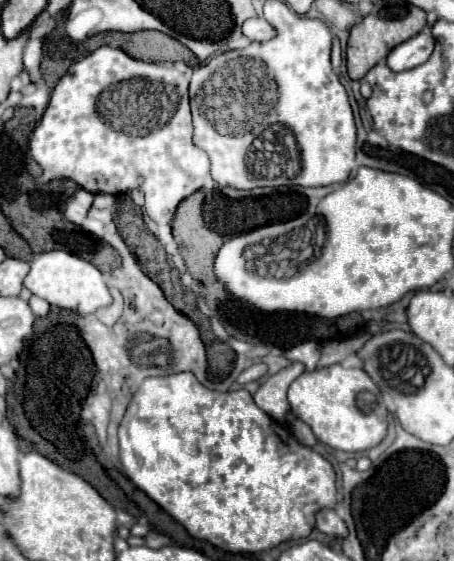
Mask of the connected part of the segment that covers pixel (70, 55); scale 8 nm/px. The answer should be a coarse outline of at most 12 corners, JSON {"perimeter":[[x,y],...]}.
{"perimeter":[[63,24],[43,42],[41,74],[53,88],[89,54]]}

